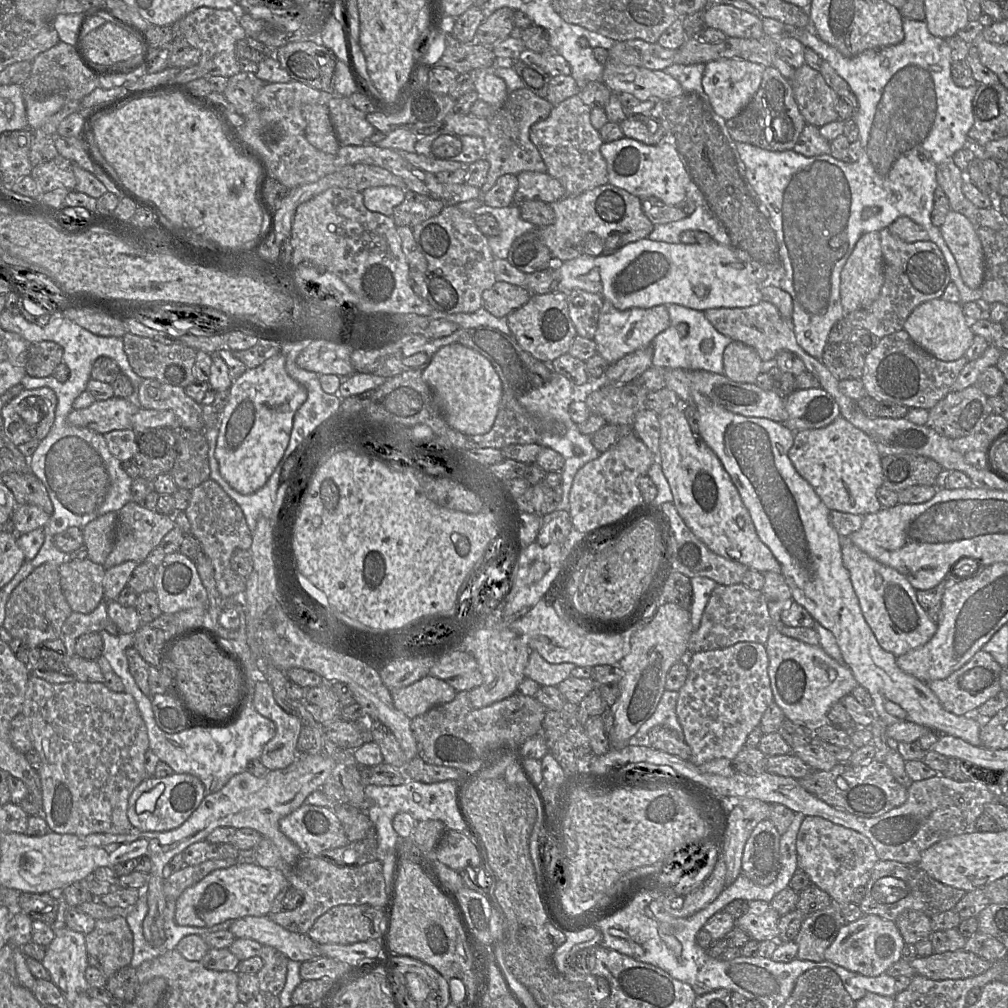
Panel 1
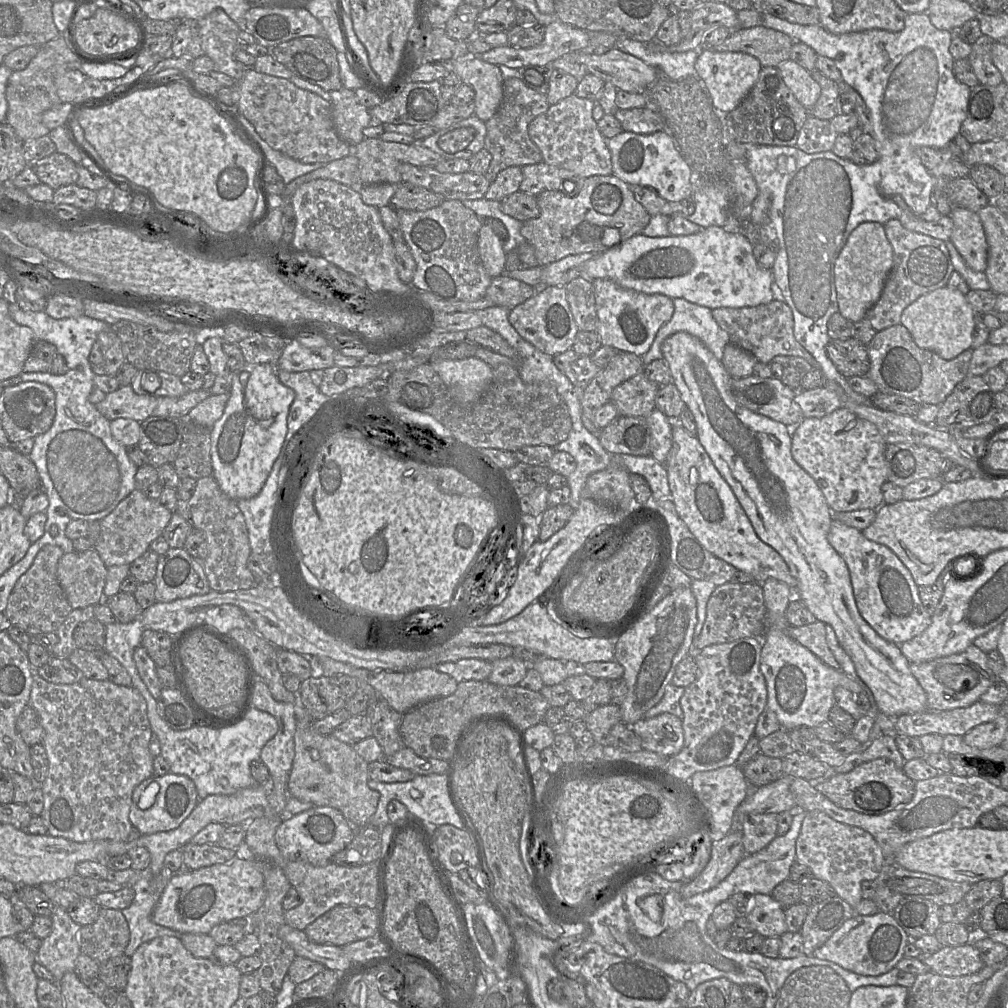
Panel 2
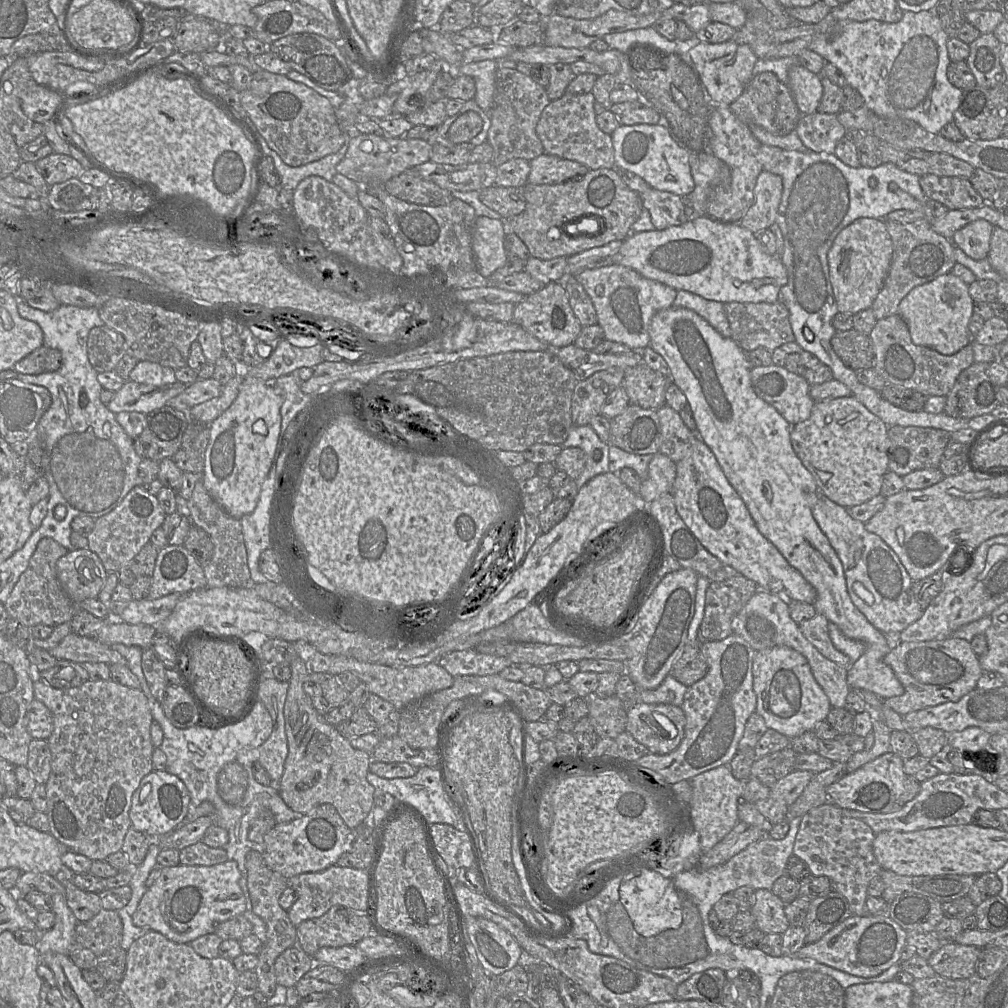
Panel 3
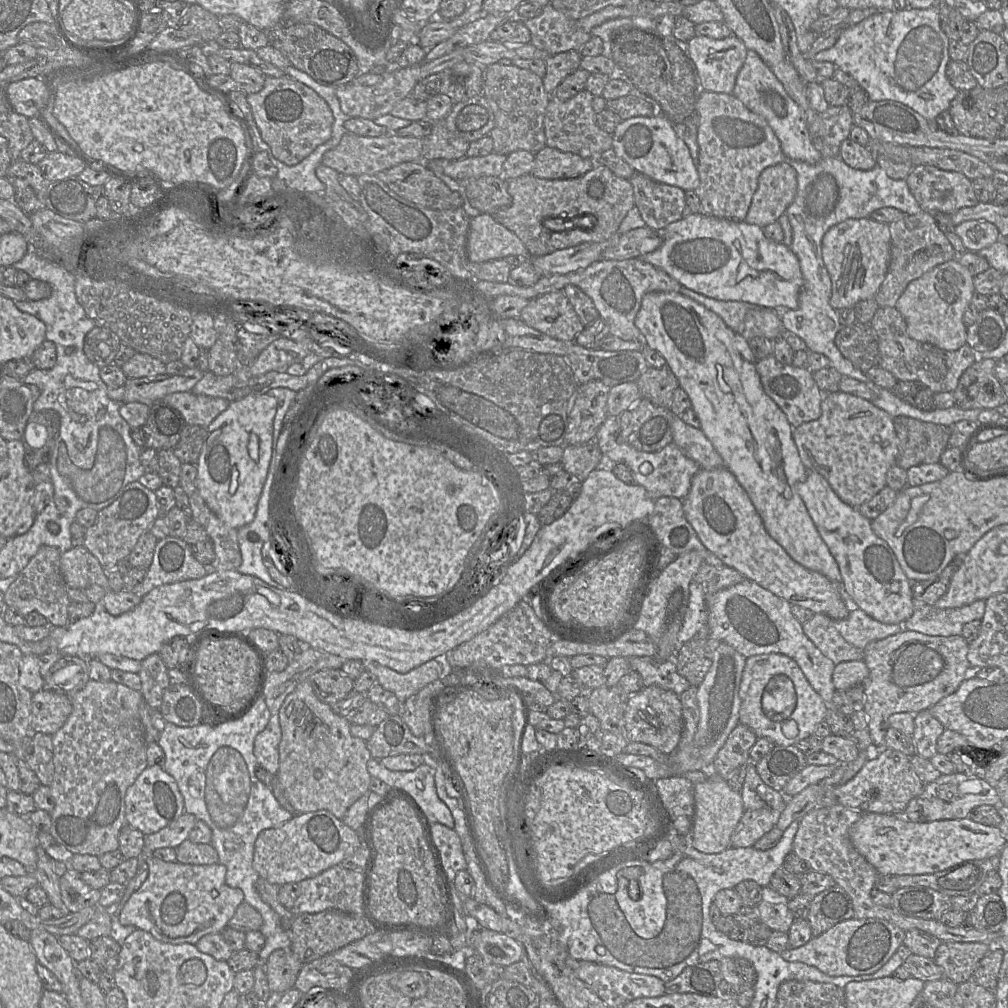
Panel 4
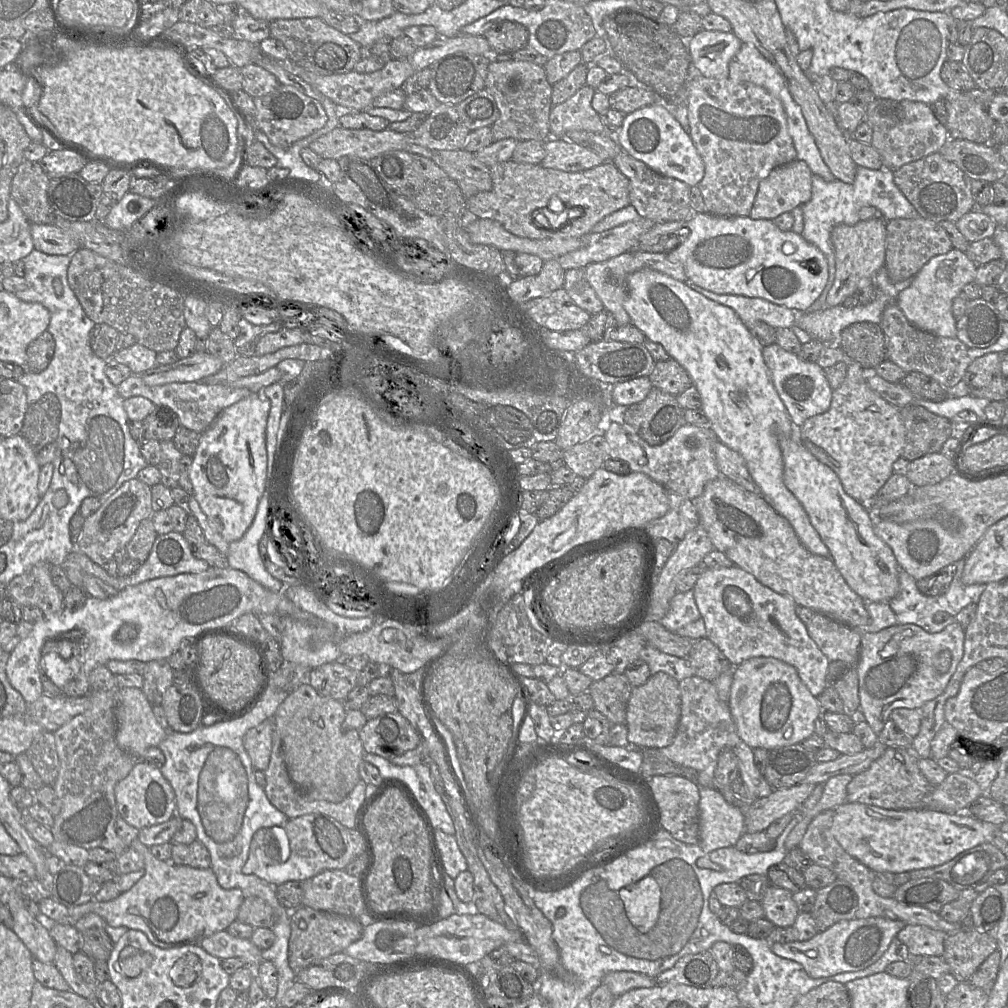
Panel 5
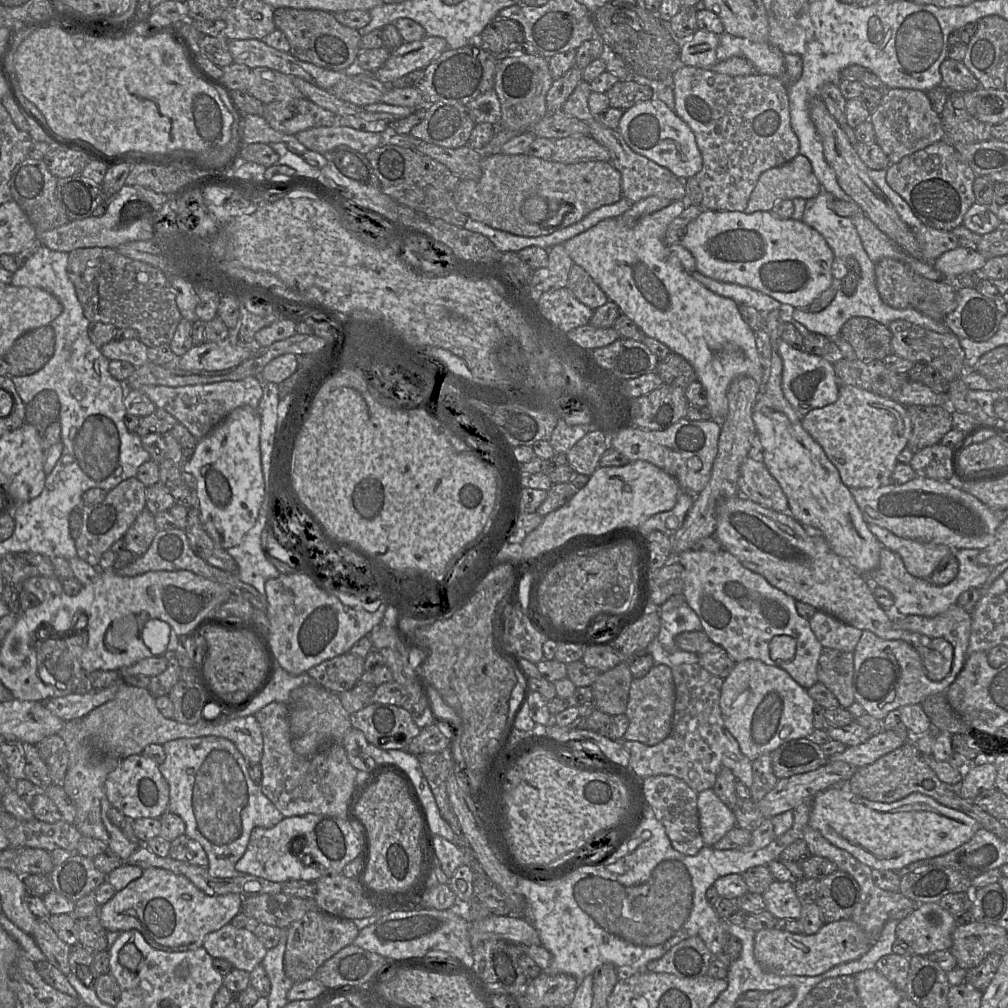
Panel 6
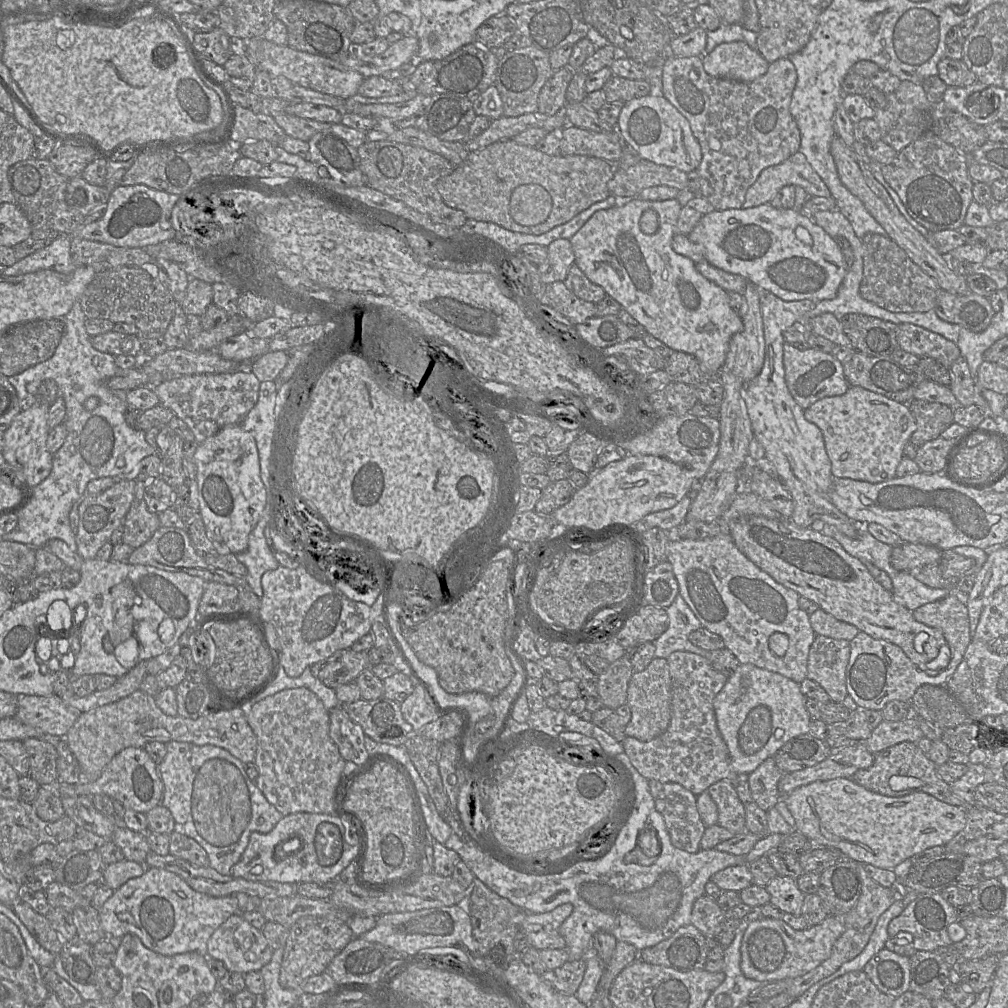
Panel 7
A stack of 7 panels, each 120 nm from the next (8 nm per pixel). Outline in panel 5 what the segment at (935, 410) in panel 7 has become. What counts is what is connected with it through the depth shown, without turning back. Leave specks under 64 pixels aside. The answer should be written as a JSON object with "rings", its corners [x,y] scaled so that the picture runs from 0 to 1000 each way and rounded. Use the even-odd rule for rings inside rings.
{"rings":[[[910,402],[894,404],[899,425],[895,453],[902,458],[920,450],[933,448],[943,434],[945,418]]]}

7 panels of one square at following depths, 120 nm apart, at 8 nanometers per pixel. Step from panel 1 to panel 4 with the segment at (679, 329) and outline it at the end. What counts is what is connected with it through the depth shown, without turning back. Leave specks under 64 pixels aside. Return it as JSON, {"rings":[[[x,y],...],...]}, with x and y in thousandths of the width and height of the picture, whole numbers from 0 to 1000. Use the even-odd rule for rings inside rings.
{"rings":[[[679,284],[675,286],[674,291],[689,298],[702,308],[711,312],[724,326],[733,331],[737,328],[737,319],[741,309],[745,304],[752,304],[736,299],[711,298]]]}

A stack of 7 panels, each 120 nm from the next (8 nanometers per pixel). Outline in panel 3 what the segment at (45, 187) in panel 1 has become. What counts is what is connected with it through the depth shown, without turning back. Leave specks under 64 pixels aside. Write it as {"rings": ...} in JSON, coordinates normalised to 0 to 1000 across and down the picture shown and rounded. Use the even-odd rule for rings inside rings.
{"rings":[[[52,152],[35,162],[48,185],[77,177],[83,170],[81,164],[71,155]]]}

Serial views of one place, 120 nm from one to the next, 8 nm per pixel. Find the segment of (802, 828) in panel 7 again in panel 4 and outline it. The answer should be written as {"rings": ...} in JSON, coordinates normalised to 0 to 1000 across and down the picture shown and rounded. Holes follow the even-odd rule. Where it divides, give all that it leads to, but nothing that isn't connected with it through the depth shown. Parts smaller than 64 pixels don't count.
{"rings":[[[855,806],[853,813],[842,823],[848,842],[877,868],[912,868],[929,866],[960,854],[980,852],[992,848],[998,833],[990,820],[966,815],[962,812],[930,813],[925,815],[898,815],[887,808]]]}

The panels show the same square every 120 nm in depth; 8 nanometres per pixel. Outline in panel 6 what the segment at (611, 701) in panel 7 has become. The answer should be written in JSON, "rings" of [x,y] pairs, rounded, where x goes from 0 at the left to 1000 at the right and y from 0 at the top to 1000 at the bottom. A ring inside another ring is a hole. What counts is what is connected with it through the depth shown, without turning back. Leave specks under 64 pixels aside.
{"rings":[[[615,657],[609,663],[597,667],[587,680],[591,703],[606,710],[619,708],[627,674],[622,657]]]}

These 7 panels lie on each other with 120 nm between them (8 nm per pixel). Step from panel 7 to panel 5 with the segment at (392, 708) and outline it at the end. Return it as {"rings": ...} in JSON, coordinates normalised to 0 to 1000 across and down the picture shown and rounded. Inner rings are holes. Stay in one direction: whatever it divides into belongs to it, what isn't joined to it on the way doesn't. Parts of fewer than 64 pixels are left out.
{"rings":[[[395,705],[365,713],[355,724],[363,747],[387,753],[413,742],[418,732]]]}

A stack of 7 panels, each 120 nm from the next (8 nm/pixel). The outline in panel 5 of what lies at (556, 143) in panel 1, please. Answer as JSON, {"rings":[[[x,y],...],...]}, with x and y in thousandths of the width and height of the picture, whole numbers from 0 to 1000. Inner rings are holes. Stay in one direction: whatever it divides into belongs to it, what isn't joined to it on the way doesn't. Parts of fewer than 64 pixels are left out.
{"rings":[[[582,83],[567,96],[548,106],[545,114],[546,133],[559,137],[564,130],[580,129],[590,132],[602,130],[595,113],[587,107],[590,88]]]}

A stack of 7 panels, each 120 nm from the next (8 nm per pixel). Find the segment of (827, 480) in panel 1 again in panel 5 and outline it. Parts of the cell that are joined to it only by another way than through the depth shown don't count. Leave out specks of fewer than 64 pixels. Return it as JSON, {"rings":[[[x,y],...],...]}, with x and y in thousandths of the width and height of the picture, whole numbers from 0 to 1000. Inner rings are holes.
{"rings":[[[842,354],[839,375],[826,387],[823,405],[802,415],[793,426],[793,438],[832,473],[838,488],[861,500],[886,470],[886,459],[895,451],[899,425],[894,406],[871,392],[860,380],[860,370]]]}

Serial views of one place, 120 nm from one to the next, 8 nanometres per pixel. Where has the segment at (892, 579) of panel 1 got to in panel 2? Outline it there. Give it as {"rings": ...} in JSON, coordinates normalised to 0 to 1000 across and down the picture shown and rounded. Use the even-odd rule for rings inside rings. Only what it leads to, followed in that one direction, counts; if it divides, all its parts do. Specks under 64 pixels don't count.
{"rings":[[[829,515],[824,518],[820,535],[841,563],[853,610],[872,631],[881,637],[894,640],[923,621],[924,611],[913,596],[912,581],[882,544],[861,536],[853,526]]]}

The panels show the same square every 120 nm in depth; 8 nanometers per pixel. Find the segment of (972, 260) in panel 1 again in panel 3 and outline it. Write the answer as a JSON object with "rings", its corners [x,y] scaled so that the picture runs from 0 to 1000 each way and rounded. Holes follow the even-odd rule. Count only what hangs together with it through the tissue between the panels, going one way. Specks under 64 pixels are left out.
{"rings":[[[970,217],[949,228],[942,238],[962,256],[975,258],[982,249],[985,227],[979,218]]]}

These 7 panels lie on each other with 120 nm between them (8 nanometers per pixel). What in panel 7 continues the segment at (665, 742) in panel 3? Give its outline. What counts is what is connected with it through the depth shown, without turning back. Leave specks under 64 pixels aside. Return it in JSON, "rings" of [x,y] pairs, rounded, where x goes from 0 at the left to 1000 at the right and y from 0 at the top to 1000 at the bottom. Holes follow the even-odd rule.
{"rings":[[[650,652],[641,664],[629,667],[622,684],[622,697],[626,713],[620,721],[620,729],[635,735],[644,735],[657,728],[665,717],[666,673],[660,653]]]}

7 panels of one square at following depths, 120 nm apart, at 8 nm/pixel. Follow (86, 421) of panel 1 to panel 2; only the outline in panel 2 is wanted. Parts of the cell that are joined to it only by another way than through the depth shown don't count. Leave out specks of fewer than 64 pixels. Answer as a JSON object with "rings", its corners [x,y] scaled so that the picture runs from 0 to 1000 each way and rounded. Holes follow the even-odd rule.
{"rings":[[[130,382],[119,383],[105,391],[102,398],[95,401],[96,407],[108,418],[128,415],[137,419],[151,412],[157,402],[157,394],[149,391],[136,391]]]}

